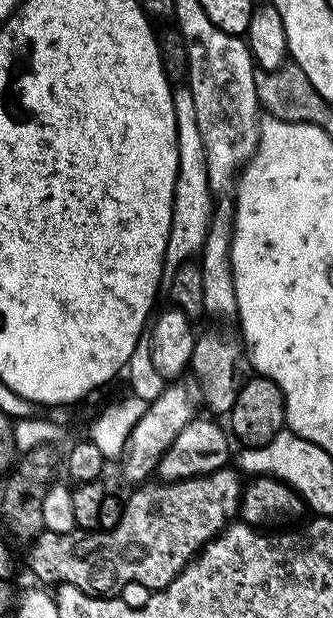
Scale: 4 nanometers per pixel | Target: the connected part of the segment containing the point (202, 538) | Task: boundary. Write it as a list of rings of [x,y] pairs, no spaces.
[[[224,468],[195,478],[166,481],[164,484],[160,481],[150,481],[148,484],[138,485],[134,489],[137,491],[129,499],[124,499],[117,534],[109,530],[70,534],[42,530],[28,543],[30,572],[41,582],[66,582],[83,593],[94,596],[116,595],[125,585],[132,582],[143,584],[152,592],[162,590],[167,584],[171,584],[171,580],[175,580],[175,576],[181,574],[185,565],[192,562],[212,538],[217,537],[238,517],[243,481],[241,482],[242,475],[236,469],[231,469],[233,468]]]

